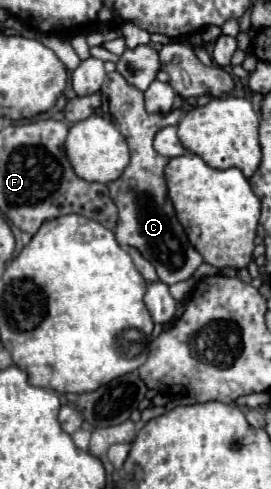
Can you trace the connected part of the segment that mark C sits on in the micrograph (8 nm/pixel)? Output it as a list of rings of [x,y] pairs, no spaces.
[[[114,71],[106,75],[102,85],[102,93],[110,101],[110,115],[116,121],[116,127],[126,137],[130,147],[130,165],[124,175],[112,183],[108,183],[112,201],[118,207],[118,225],[116,225],[116,241],[122,247],[134,247],[144,259],[148,259],[160,277],[162,283],[174,285],[194,275],[194,271],[202,265],[202,255],[190,245],[184,227],[180,225],[174,205],[168,197],[166,187],[166,165],[168,157],[158,155],[154,151],[154,137],[162,127],[176,125],[182,117],[182,109],[174,109],[170,113],[148,113],[144,109],[144,95],[136,87],[128,85],[124,77]]]

